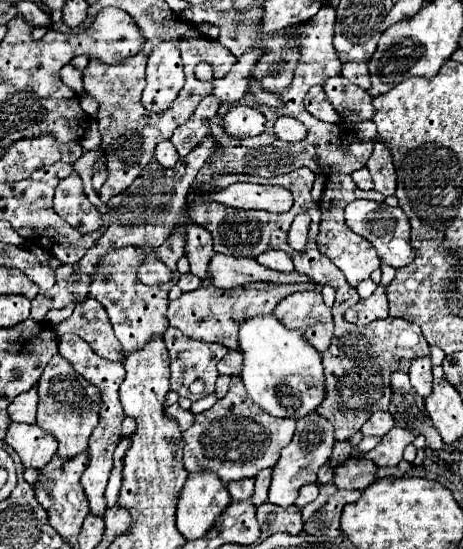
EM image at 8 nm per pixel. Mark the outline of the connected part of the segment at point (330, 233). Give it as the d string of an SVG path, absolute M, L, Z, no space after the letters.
M331 173L331 177L327 177L327 183L325 183L325 191L323 191L323 197L321 197L321 229L319 229L319 235L317 235L317 245L319 245L319 251L323 255L327 255L341 271L343 275L347 277L347 283L351 287L357 287L359 281L367 279L375 269L379 269L379 255L375 253L375 247L363 239L361 235L353 233L347 225L345 225L345 219L343 219L343 209L355 201L355 199L373 199L373 201L379 201L383 203L385 201L385 195L377 193L377 191L361 191L355 181L351 179L351 175L343 175L343 173Z

